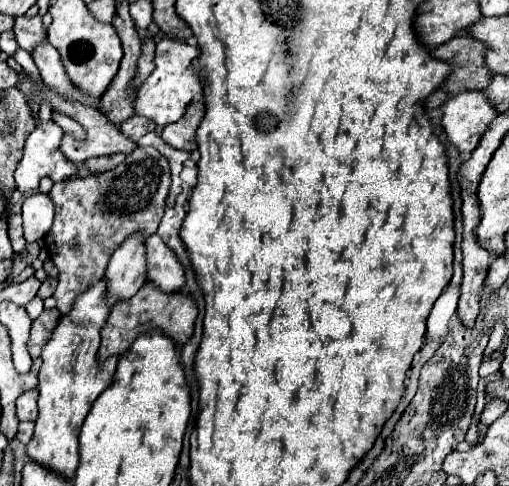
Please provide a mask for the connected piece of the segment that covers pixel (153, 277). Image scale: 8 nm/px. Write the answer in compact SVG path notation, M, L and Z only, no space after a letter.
M156 233L148 237L146 249L148 249L148 281L154 281L166 293L184 287L186 271L180 259L176 259L172 249L168 249L168 245L164 245L164 241L160 241Z

